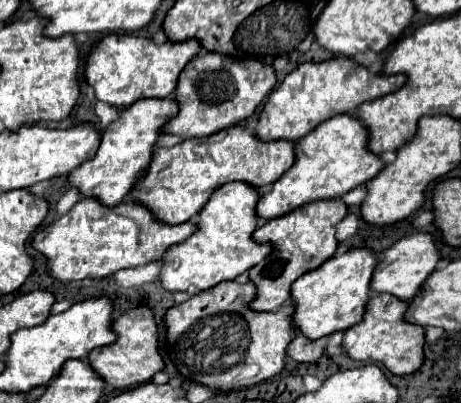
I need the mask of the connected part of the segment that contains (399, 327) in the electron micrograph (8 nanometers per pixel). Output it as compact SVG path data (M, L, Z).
M377 293L371 297L365 309L365 317L343 335L343 349L355 361L373 361L385 365L395 375L407 375L423 365L425 329L421 325L405 321L407 303L391 297L389 293Z

